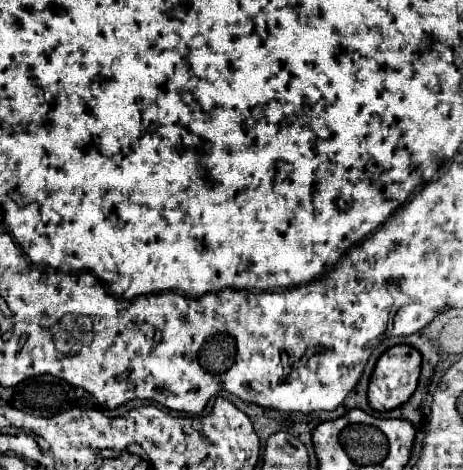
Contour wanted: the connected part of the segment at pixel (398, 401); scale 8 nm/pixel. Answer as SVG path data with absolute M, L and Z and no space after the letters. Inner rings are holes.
M394 345L392 349L388 349L376 363L374 373L370 377L370 385L368 385L368 403L374 411L392 411L400 405L404 405L410 395L416 391L418 385L418 377L420 377L420 363L422 357L418 353L418 349L410 347L410 345Z

